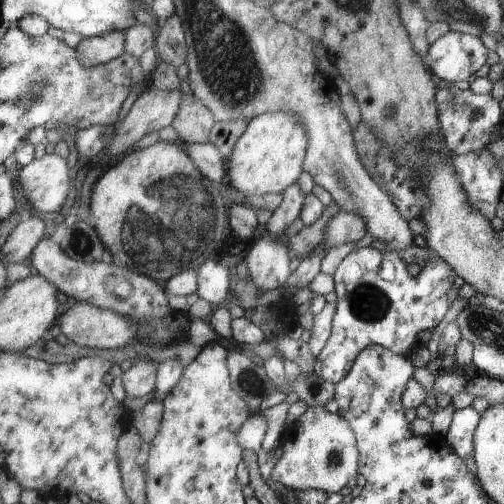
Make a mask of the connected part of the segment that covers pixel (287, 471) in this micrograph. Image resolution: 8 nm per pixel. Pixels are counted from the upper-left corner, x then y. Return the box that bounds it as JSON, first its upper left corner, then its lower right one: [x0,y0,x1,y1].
[271,405,360,494]

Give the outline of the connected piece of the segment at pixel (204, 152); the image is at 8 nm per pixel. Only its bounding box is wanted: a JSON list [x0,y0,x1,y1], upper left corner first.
[180,141,227,183]

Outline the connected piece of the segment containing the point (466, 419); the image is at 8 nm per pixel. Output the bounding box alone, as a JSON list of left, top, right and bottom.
[445,408,482,459]

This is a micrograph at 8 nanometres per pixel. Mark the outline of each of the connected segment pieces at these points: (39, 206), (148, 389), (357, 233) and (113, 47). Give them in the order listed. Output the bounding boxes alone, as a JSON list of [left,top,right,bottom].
[[19,154,75,212],[121,358,158,396],[321,211,368,253],[76,31,125,67]]

